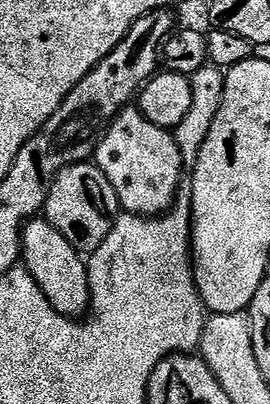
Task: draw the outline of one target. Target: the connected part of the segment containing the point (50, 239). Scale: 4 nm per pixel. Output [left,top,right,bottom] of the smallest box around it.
[22,218,92,318]

